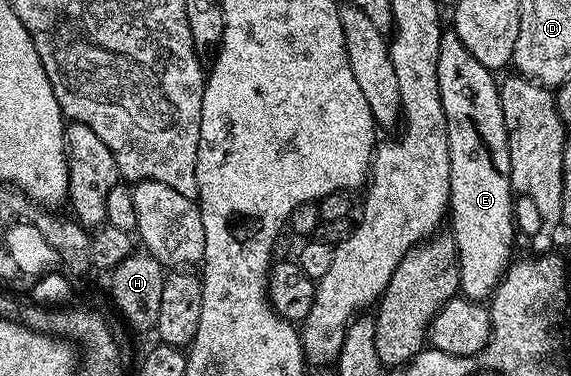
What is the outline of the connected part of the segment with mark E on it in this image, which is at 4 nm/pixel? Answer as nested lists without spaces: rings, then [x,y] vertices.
[[[443,32],[440,39],[440,59],[438,60],[438,78],[440,79],[440,99],[444,103],[444,119],[448,123],[448,155],[450,156],[450,208],[448,210],[448,221],[450,225],[449,232],[452,234],[456,243],[456,251],[458,252],[458,265],[460,267],[460,281],[458,287],[461,296],[467,297],[470,301],[479,303],[485,302],[494,296],[494,288],[500,284],[502,277],[506,274],[506,270],[512,264],[512,256],[510,252],[514,249],[514,201],[516,202],[516,194],[510,188],[510,148],[508,147],[508,131],[504,127],[504,111],[500,107],[500,95],[498,94],[500,85],[496,80],[495,74],[488,67],[484,67],[484,63],[480,63],[480,59],[476,59],[476,55],[472,55],[472,51],[468,51],[468,47],[464,47],[464,43],[460,43],[460,39],[454,32]]]

